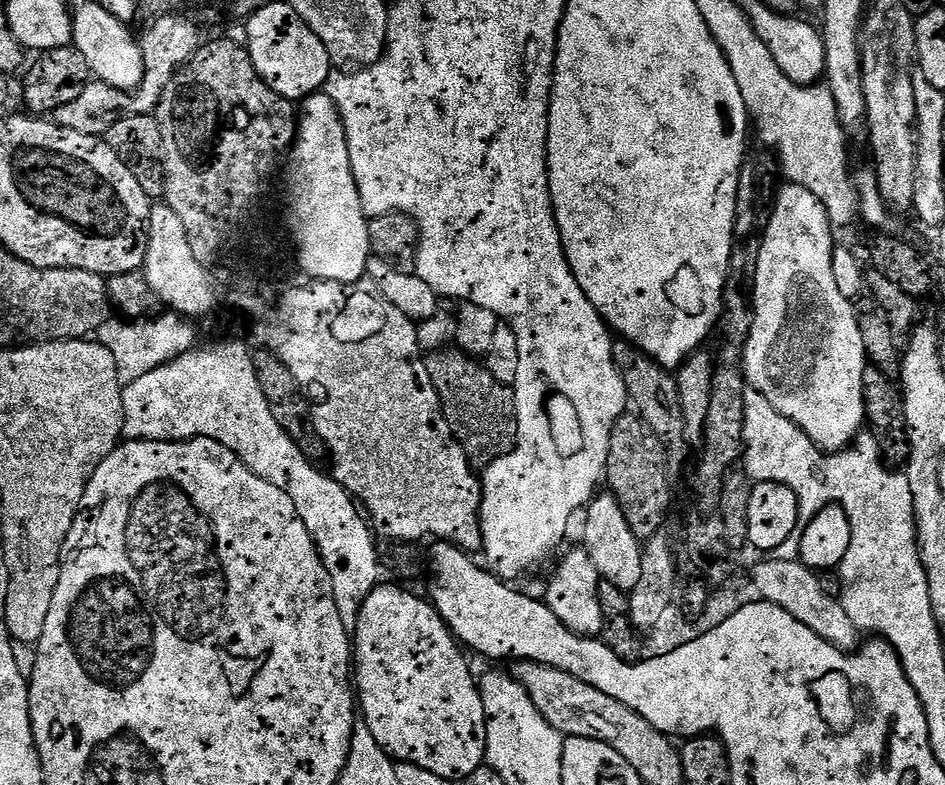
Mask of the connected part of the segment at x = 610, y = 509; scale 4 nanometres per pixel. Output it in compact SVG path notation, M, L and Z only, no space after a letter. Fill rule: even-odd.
M600 494L587 505L583 516L582 546L590 554L601 580L618 586L623 592L631 593L632 589L637 588L642 582L644 550L641 540L634 534L634 530L630 530L630 522L626 522L626 514L622 514L622 506L618 506L615 496Z

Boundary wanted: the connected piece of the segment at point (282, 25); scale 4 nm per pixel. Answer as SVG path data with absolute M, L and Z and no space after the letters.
M273 2L270 6L259 8L253 16L247 17L246 23L249 28L248 53L270 90L282 94L287 100L300 102L327 85L334 65L326 54L326 46L287 2Z

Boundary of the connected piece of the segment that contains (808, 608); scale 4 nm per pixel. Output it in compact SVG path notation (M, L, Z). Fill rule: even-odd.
M776 558L761 559L764 561L752 572L752 584L757 592L755 595L759 599L769 600L774 606L782 606L782 610L786 610L786 614L794 614L794 618L802 622L802 626L810 626L814 634L818 634L835 648L851 653L861 643L861 633L854 626L854 622L850 622L850 614L846 614L840 601L829 598L823 592L819 575L813 569L807 568L805 564L801 564L799 559L772 559Z

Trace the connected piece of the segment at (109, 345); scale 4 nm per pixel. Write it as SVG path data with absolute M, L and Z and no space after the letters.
M179 314L160 315L141 318L135 322L127 318L109 318L94 334L98 343L106 346L106 350L110 350L110 355L114 357L114 366L118 370L121 385L135 382L142 378L142 374L150 374L150 370L158 370L158 366L197 347L196 328L192 325L195 323L191 319Z

